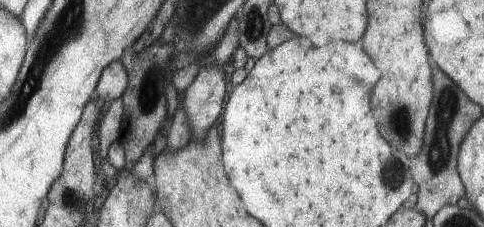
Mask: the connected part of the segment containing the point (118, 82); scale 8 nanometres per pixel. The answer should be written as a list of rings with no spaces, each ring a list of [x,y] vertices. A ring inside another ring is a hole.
[[[119,60],[110,62],[98,77],[98,82],[93,90],[93,96],[100,102],[109,103],[121,96],[126,88],[127,72]]]

